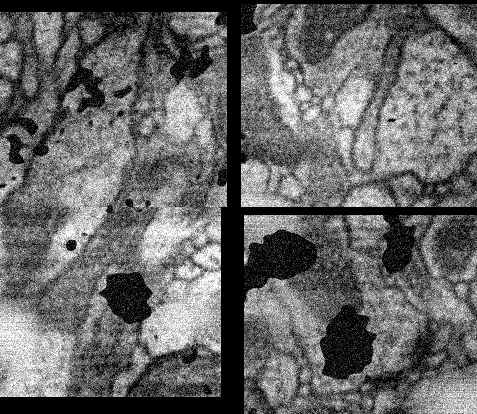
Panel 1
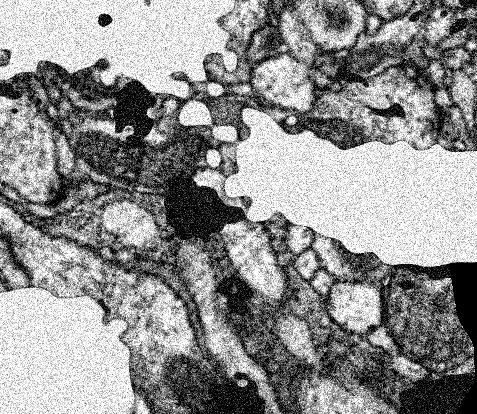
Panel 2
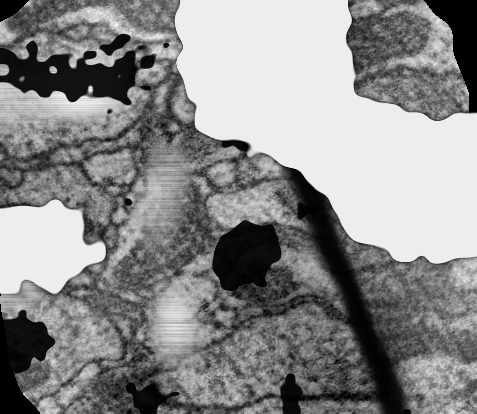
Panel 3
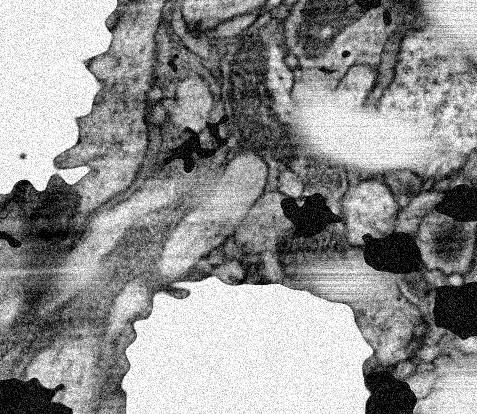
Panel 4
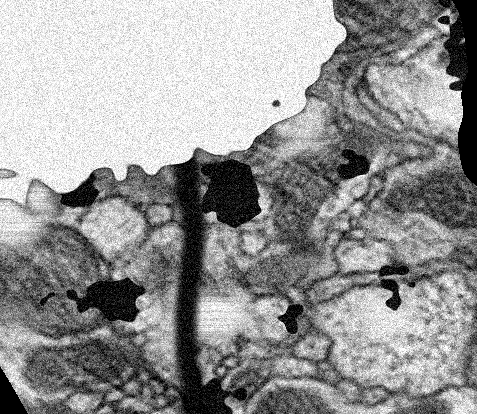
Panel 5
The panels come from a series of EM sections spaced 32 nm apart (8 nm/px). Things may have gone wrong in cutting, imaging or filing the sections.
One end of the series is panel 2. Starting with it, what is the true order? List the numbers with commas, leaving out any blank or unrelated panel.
2, 4, 1, 5, 3

